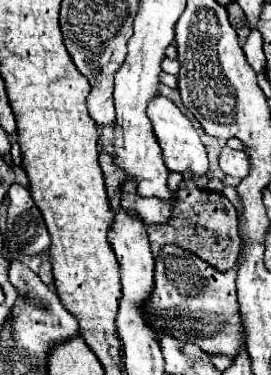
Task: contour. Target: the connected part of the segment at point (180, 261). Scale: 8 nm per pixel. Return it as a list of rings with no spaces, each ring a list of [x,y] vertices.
[[[174,244],[164,246],[156,258],[156,288],[148,302],[152,326],[168,330],[176,338],[192,342],[208,354],[224,354],[228,358],[236,356],[244,346],[244,326],[236,296],[236,268],[240,268],[242,258],[244,254],[240,254],[234,268],[220,272],[188,250]]]

